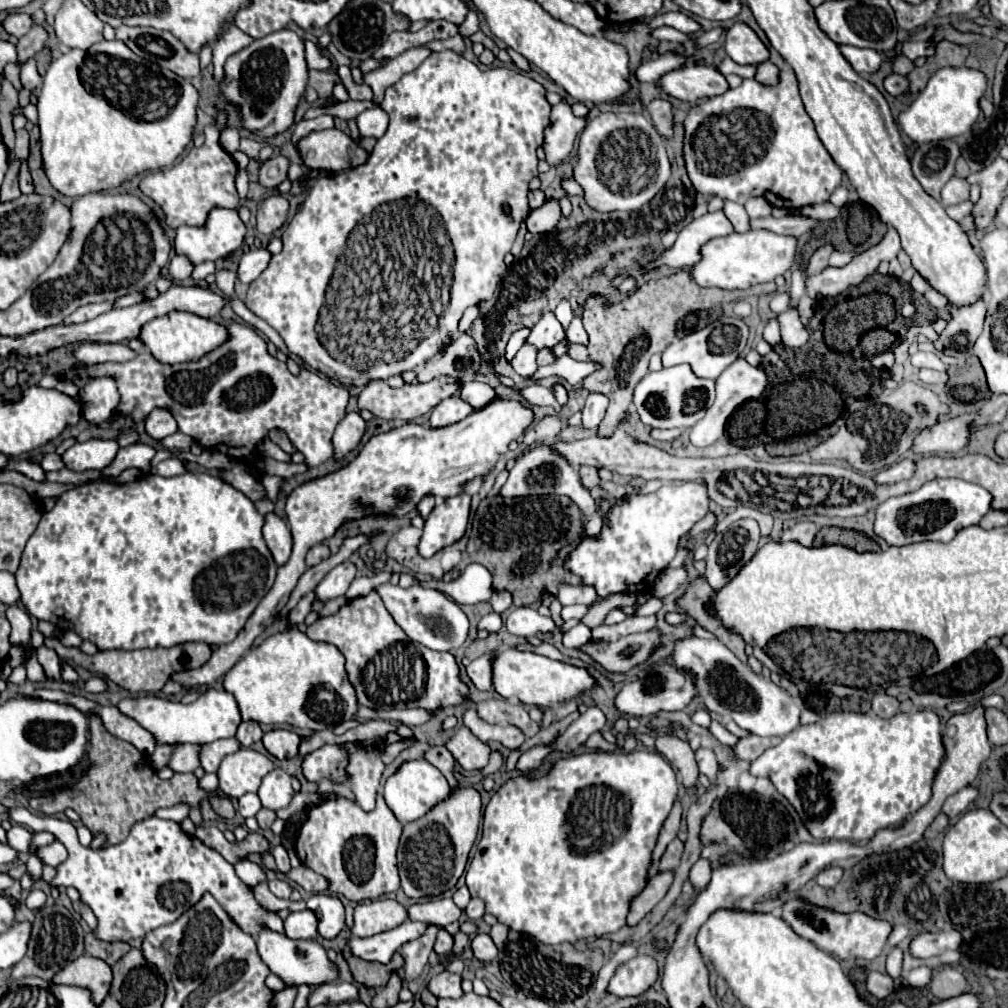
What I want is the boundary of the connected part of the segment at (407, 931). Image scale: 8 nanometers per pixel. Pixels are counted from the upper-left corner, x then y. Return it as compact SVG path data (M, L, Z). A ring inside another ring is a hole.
M407 920L401 926L375 934L373 938L357 938L353 936L349 942L349 948L355 956L361 956L363 960L373 960L373 962L381 962L387 964L391 960L391 956L407 942L413 942L417 938L421 938L427 932L429 924L427 922L415 922L415 920Z

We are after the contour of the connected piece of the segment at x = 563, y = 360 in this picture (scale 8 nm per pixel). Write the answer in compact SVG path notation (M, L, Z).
M561 356L561 358L557 358L555 364L539 367L537 374L533 374L533 378L541 380L541 378L549 376L561 376L569 384L577 384L597 368L599 368L599 364L595 364L595 362L577 362L569 356Z

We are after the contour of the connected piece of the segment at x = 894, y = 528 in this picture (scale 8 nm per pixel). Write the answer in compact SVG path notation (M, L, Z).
M935 478L915 492L893 496L881 502L875 510L873 532L889 546L907 546L923 540L949 542L961 528L977 526L979 520L991 510L991 502L993 496L973 482L957 478Z

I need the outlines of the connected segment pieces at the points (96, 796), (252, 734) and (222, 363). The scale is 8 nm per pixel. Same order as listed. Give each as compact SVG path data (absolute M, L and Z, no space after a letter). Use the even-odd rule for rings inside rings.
M89 714L89 738L91 738L91 746L89 746L89 768L83 774L83 778L69 790L55 794L55 804L57 806L49 806L49 796L41 796L41 798L33 798L31 800L31 808L37 812L63 812L65 808L73 808L83 824L93 832L105 832L107 834L107 844L117 844L123 842L131 830L133 824L153 816L153 812L157 808L171 808L175 804L187 804L189 816L195 822L195 826L199 826L203 822L201 816L201 800L209 800L209 804L213 806L213 810L223 816L223 818L233 818L235 816L235 808L231 798L227 796L219 796L217 792L207 792L199 786L199 778L195 774L191 774L191 782L165 782L157 778L157 772L151 764L147 764L147 756L143 752L139 752L133 744L119 740L115 736L111 736L101 718L97 714Z
M241 722L235 734L235 738L241 742L243 748L249 748L253 742L259 742L261 736L263 736L263 730L259 728L257 722Z
M215 318L217 324L227 328L227 340L205 354L199 360L183 362L183 364L163 364L157 362L147 350L139 352L137 358L123 364L101 364L91 366L89 370L81 370L81 376L87 380L89 376L113 376L119 384L121 402L117 406L119 412L133 416L135 420L145 420L145 416L153 408L167 408L177 424L179 432L189 434L207 450L217 450L233 458L253 458L257 454L257 446L265 438L265 434L273 428L279 428L287 434L291 444L305 456L307 464L321 464L333 456L333 432L335 426L345 418L345 408L349 400L349 392L343 386L337 386L329 380L323 380L317 372L301 368L297 376L293 376L285 362L277 360L269 354L267 342L255 332L255 328L247 324L239 324L235 320Z

